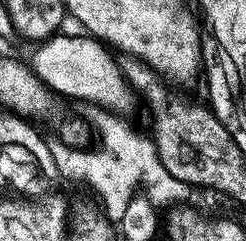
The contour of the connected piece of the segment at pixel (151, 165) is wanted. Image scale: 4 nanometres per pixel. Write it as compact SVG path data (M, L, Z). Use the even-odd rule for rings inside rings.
M103 112L103 117L98 121L98 127L102 135L102 147L98 153L86 153L90 151L79 151L77 148L70 147L65 150L66 158L61 158L60 165L63 170L74 169L74 173L78 177L83 177L92 188L98 192L99 197L103 200L100 202L101 208L112 223L118 223L124 217L124 211L128 208L128 203L132 202L134 197L139 196L142 183L146 187L144 196L155 207L173 206L175 203L186 203L191 200L192 186L184 183L180 179L176 179L166 170L164 163L158 158L158 148L149 136L146 137L142 133L137 133L134 129L129 129L125 125L121 116L112 112Z

